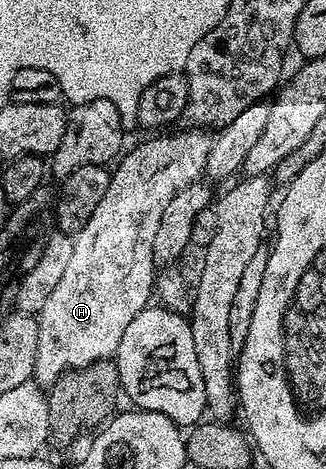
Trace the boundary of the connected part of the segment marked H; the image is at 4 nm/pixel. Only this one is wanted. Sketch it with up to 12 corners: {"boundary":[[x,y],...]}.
{"boundary":[[208,131],[157,134],[37,313],[34,379],[114,357],[150,303],[159,218],[202,179]]}

